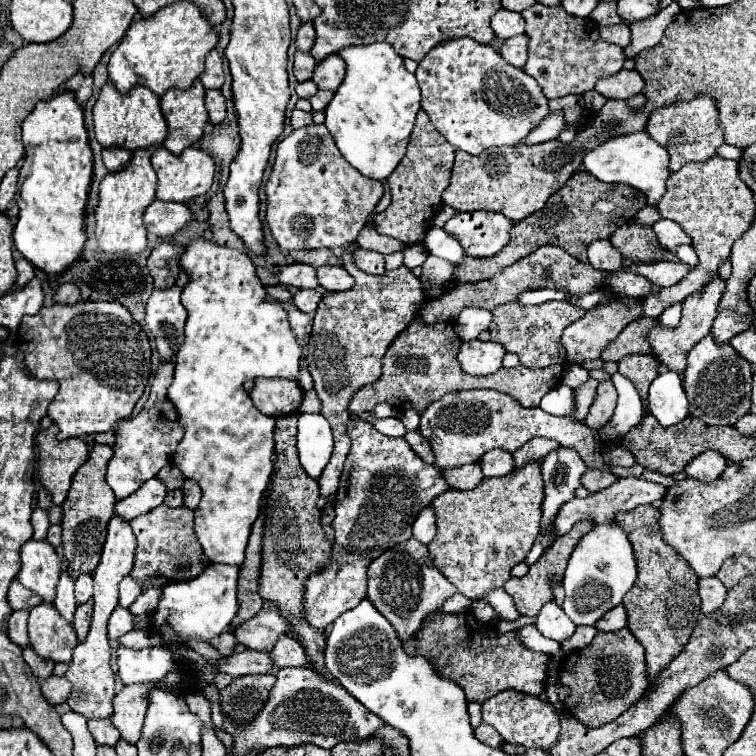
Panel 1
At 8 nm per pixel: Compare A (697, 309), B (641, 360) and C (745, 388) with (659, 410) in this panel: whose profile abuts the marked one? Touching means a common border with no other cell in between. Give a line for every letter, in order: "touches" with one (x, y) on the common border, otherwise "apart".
A: touches (676, 373)
B: touches (648, 389)
C: touches (685, 395)

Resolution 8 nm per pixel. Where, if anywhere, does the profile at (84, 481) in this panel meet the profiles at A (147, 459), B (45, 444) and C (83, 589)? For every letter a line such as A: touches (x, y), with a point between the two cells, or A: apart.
A: touches (105, 476)
B: touches (73, 476)
C: touches (83, 572)

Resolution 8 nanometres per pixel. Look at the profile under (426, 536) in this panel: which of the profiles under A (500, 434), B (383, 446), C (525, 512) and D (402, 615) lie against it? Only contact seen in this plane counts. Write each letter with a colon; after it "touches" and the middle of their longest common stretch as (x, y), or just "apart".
A: apart
B: touches (415, 519)
C: touches (435, 524)
D: touches (419, 541)

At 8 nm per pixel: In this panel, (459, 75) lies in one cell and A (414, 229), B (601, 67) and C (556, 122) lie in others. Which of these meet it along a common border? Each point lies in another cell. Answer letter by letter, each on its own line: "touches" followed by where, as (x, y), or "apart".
A: touches (437, 129)
B: touches (536, 81)
C: touches (534, 127)

